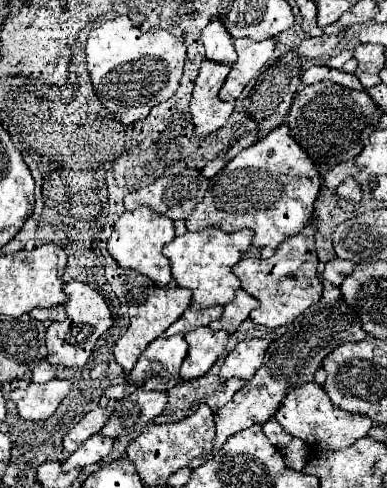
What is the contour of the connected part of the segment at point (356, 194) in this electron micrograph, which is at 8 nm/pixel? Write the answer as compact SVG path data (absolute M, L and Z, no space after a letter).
M348 177L338 187L338 195L344 197L344 199L350 199L350 201L360 201L362 199L362 189L360 189L360 185L358 185L358 181L354 177Z

